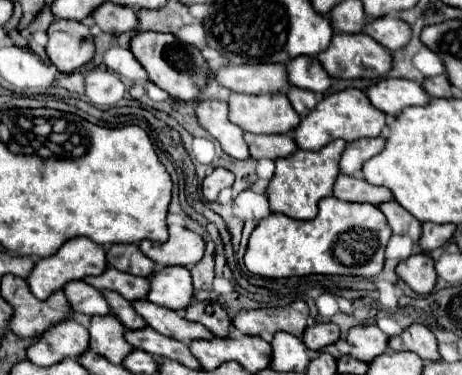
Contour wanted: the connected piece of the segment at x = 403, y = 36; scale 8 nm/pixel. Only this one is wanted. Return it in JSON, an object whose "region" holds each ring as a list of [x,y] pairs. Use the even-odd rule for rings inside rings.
{"region":[[[393,16],[385,18],[373,18],[363,26],[363,34],[371,36],[377,44],[381,44],[387,50],[399,50],[409,42],[409,26]]]}

